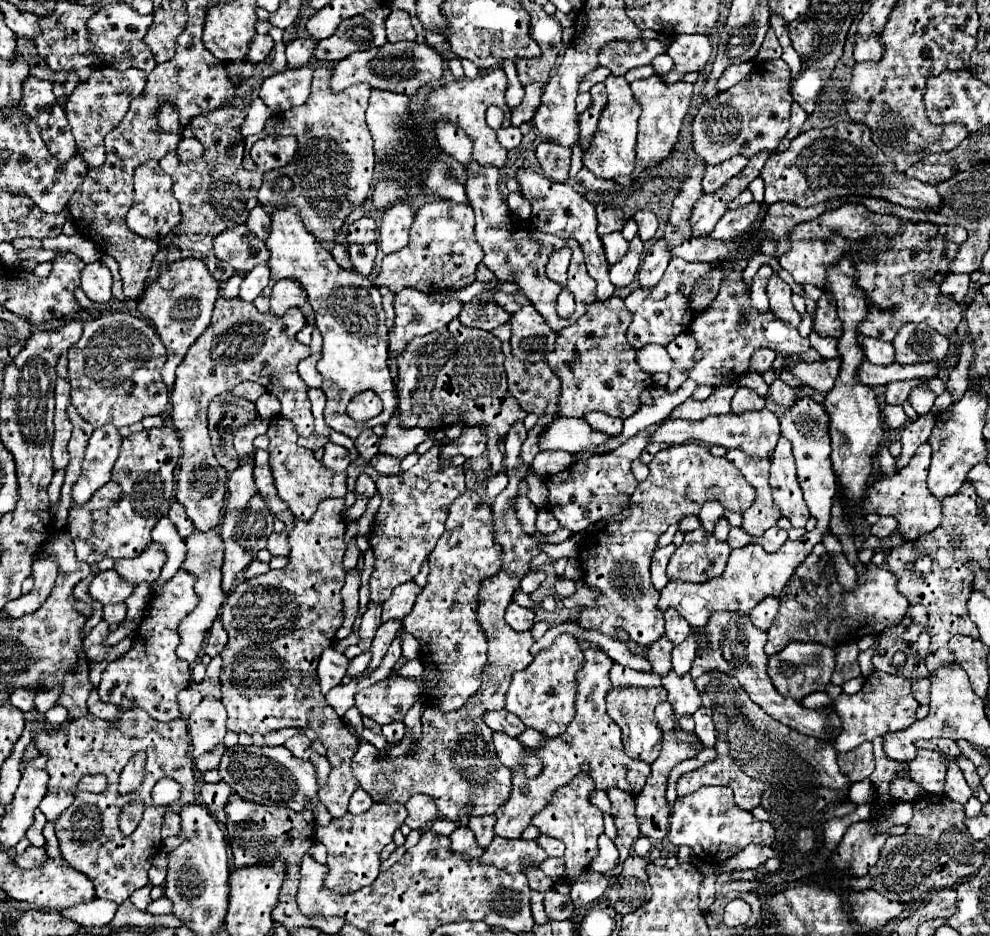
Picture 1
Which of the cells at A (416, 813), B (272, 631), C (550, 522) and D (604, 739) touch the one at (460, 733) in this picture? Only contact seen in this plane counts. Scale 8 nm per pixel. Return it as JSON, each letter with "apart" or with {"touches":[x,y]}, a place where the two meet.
{"A":{"touches":[428,796]},"B":{"touches":[351,764]},"C":{"touches":[548,533]},"D":{"touches":[510,791]}}

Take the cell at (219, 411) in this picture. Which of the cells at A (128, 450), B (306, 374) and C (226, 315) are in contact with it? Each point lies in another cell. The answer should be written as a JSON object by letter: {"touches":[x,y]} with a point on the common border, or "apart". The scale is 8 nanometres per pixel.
{"A":"apart","B":"apart","C":{"touches":[209,434]}}

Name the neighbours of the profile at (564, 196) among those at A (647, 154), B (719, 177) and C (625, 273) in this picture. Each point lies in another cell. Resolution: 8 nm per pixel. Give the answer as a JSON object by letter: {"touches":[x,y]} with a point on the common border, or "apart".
{"A":"apart","B":"apart","C":{"touches":[610,279]}}

